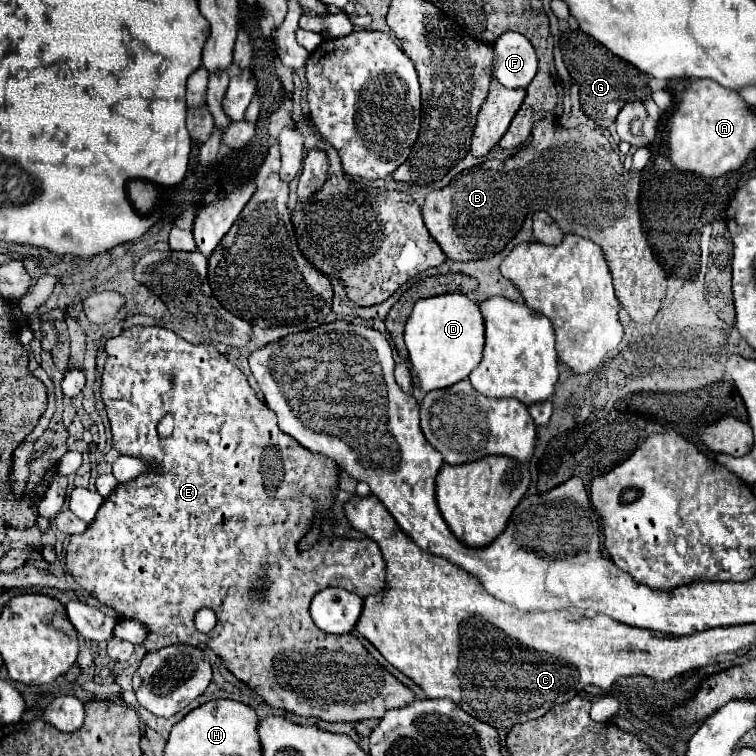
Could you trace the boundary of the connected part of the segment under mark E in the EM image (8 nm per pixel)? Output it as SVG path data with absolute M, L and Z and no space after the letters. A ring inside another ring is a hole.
M132 327L122 331L118 337L108 339L106 343L106 365L102 375L102 401L106 405L110 431L112 431L112 445L120 455L136 457L148 465L154 465L148 473L142 473L140 477L120 483L102 503L98 509L94 521L88 525L88 529L82 535L72 535L68 549L66 549L66 571L74 577L74 581L84 587L92 597L96 597L102 605L112 607L120 619L136 619L146 629L148 635L142 641L142 645L148 651L162 649L172 643L190 643L190 645L206 645L210 651L214 651L228 667L228 671L246 683L254 693L258 693L270 707L284 709L294 715L302 717L318 717L332 723L358 723L364 719L380 719L384 711L404 707L414 701L414 693L404 687L396 677L392 677L366 649L364 645L352 637L352 635L328 635L326 631L318 629L310 617L310 603L316 593L328 587L344 587L348 591L354 591L358 595L378 595L384 589L384 557L380 547L374 541L354 541L344 537L326 537L324 541L314 543L310 547L312 551L300 553L298 541L310 531L310 525L318 519L318 513L322 509L330 509L334 505L334 497L338 493L340 485L340 473L338 465L324 455L316 455L308 449L304 449L298 441L294 441L290 435L282 433L276 425L276 415L254 395L250 389L246 377L242 371L230 363L216 347L212 345L192 345L178 337L176 333L162 329L162 327ZM170 377L176 377L176 389L170 385ZM172 413L174 415L174 433L170 437L160 437L156 427L160 419ZM200 609L212 609L216 613L216 627L210 633L198 633L194 625L194 615Z

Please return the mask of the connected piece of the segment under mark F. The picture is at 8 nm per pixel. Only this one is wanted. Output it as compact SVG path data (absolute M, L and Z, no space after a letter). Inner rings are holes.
M506 31L494 43L494 77L504 87L528 87L536 75L536 63L534 47L522 33Z

